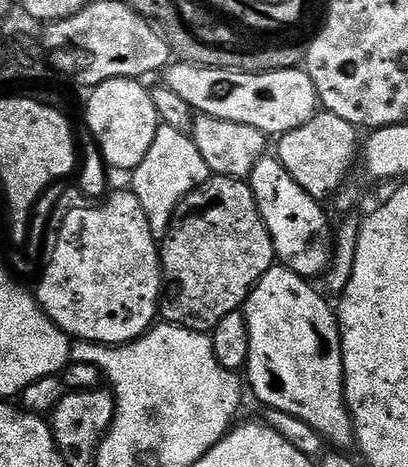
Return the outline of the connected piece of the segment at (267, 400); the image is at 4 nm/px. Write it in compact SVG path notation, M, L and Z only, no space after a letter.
M274 266L267 270L267 274L263 274L257 279L257 284L249 292L249 297L245 299L243 305L243 315L247 322L247 334L249 335L249 353L247 354L247 362L245 363L243 372L247 377L247 384L253 387L253 392L262 400L265 408L274 408L275 410L283 410L283 414L295 414L295 418L307 422L307 426L311 426L318 432L322 441L326 445L332 446L337 450L348 449L348 444L354 443L353 420L349 417L349 408L345 404L345 371L341 362L341 336L337 332L337 317L331 304L328 304L315 289L312 288L310 281L306 277L293 272L284 266Z

